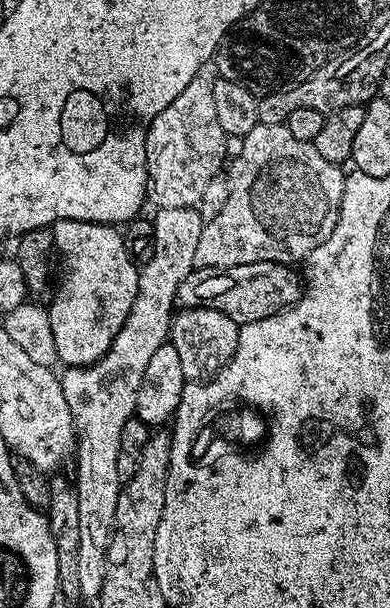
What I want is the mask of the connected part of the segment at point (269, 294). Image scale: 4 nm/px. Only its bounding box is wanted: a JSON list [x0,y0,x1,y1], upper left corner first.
[177,262,304,324]

